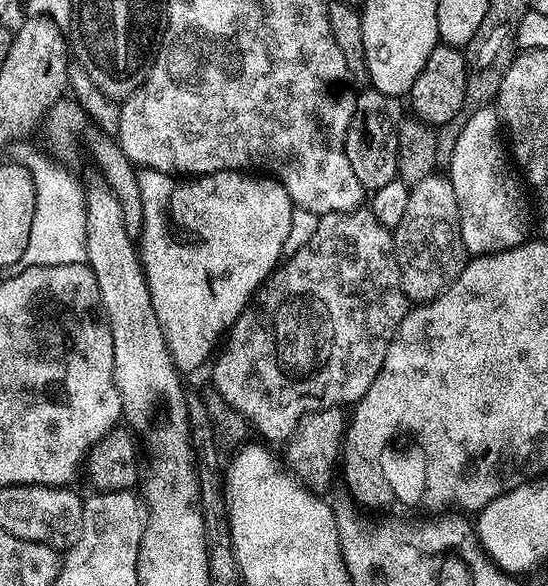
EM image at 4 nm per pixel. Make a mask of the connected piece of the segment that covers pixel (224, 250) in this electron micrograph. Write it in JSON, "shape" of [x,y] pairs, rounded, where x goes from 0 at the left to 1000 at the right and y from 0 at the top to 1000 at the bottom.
{"shape":[[[255,287],[250,297],[257,329],[257,353],[261,355],[261,389],[250,399],[254,447],[261,452],[263,471],[268,473],[272,510],[279,510],[279,531],[286,531],[286,551],[294,551],[294,565],[301,575],[301,585],[308,592],[308,606],[328,638],[343,640],[341,637],[367,628],[370,621],[376,625],[387,614],[403,577],[420,563],[422,553],[436,543],[440,531],[456,517],[460,503],[473,495],[474,486],[502,464],[511,451],[520,408],[527,401],[527,381],[535,355],[531,334],[504,304],[493,299],[460,299],[456,294],[432,288],[405,288],[394,295],[349,299],[339,305],[327,299],[296,295],[285,288]]]}

